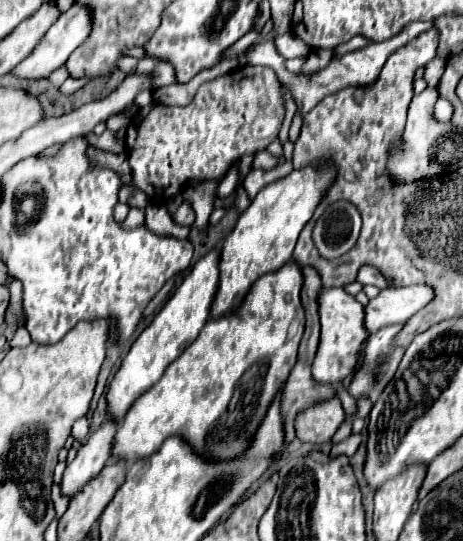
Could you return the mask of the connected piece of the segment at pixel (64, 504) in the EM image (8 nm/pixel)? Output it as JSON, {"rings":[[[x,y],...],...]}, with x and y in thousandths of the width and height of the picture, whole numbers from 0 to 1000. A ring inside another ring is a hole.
{"rings":[[[112,895],[110,922],[117,930],[119,946],[125,948],[117,959],[127,959],[132,950],[138,948],[149,933],[151,922],[136,915],[127,896]]]}

